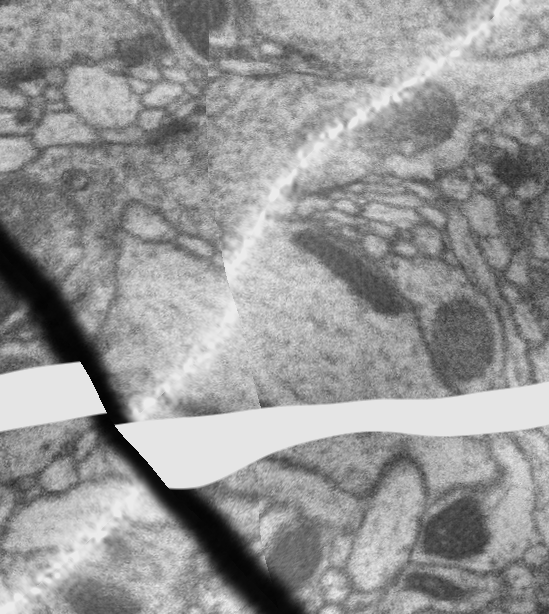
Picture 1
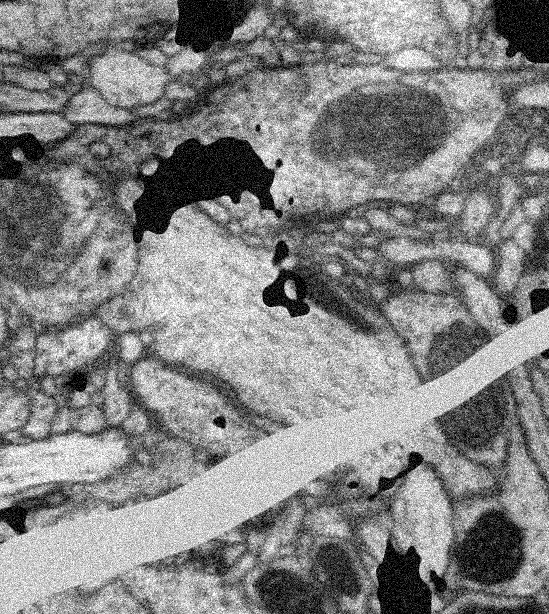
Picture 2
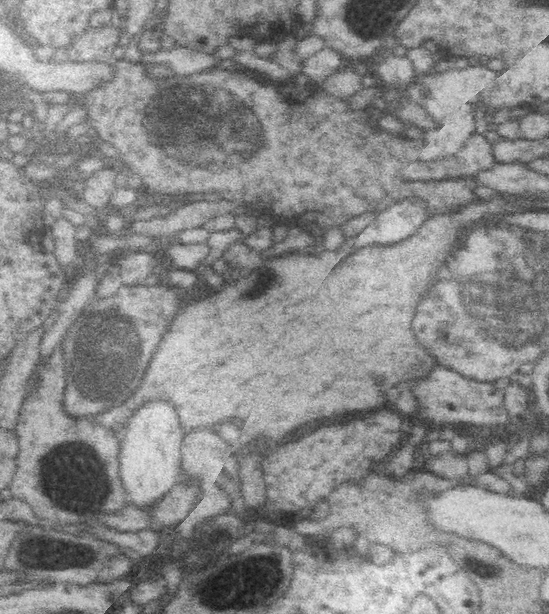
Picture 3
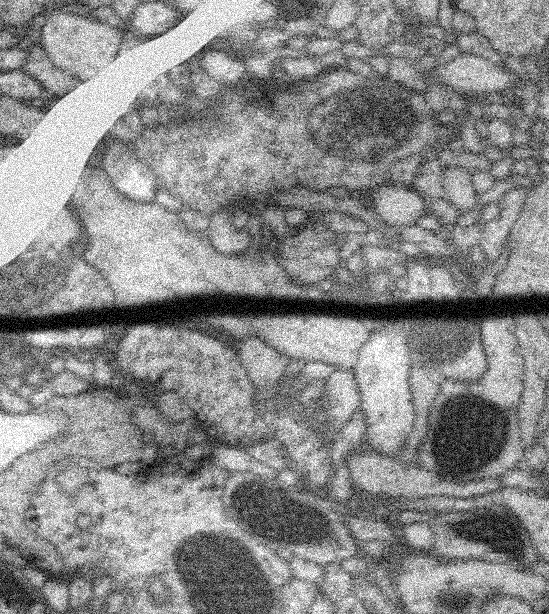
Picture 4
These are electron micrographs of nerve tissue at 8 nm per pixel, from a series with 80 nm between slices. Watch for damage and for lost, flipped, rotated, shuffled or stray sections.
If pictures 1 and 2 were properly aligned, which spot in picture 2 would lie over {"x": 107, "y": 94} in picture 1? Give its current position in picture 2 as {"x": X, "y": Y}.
{"x": 125, "y": 71}

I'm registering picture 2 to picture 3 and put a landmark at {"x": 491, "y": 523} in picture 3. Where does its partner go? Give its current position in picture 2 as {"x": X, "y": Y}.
{"x": 37, "y": 466}

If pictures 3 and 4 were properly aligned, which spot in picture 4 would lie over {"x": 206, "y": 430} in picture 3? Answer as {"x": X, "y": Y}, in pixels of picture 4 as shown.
{"x": 330, "y": 380}

